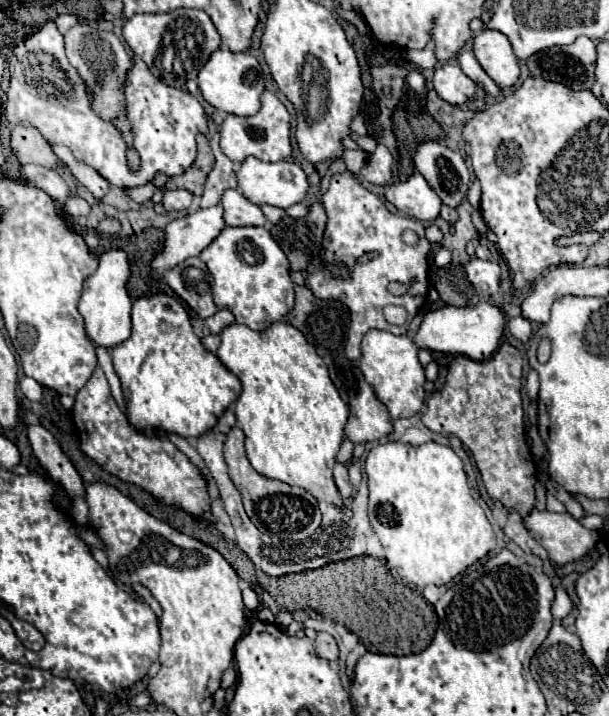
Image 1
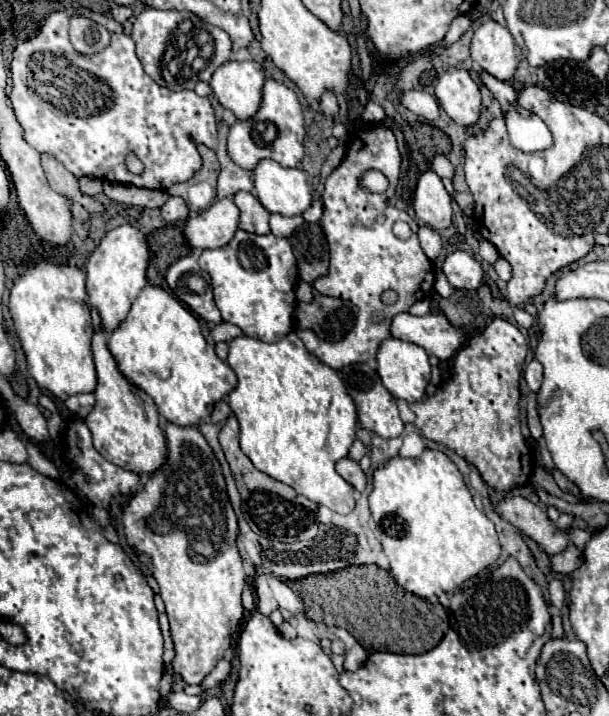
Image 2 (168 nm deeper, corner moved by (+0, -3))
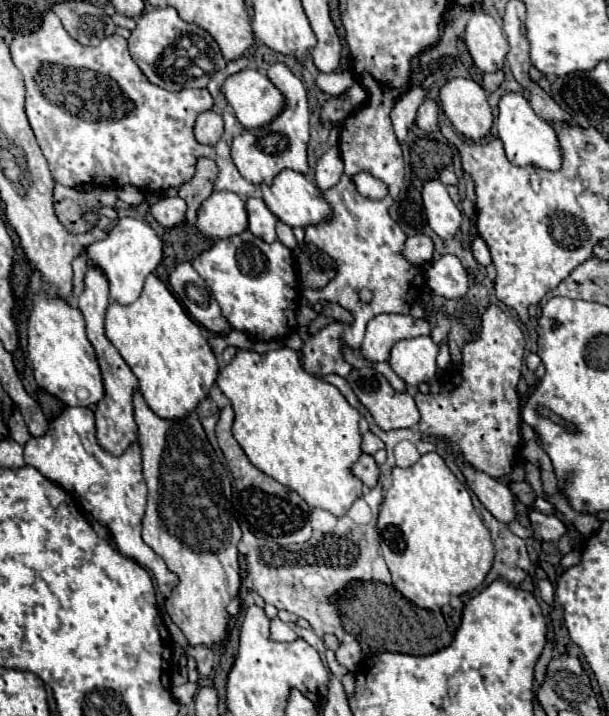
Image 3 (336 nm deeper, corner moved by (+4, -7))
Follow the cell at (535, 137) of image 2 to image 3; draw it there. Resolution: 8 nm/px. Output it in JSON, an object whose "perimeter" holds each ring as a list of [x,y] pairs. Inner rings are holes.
{"perimeter":[[[509,92],[501,98],[497,128],[499,128],[499,138],[505,144],[505,152],[507,152],[507,158],[511,164],[535,166],[535,168],[543,168],[543,170],[561,168],[563,152],[561,152],[561,144],[559,144],[555,128],[533,112],[529,100],[525,100],[523,94]]]}

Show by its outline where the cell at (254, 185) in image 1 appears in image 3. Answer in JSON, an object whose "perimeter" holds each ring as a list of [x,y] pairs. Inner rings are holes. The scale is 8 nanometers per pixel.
{"perimeter":[[[283,170],[281,174],[275,176],[275,180],[273,180],[271,186],[263,184],[261,190],[263,190],[263,200],[265,200],[267,208],[269,208],[281,222],[285,222],[285,224],[291,226],[291,228],[297,228],[297,226],[299,226],[299,228],[307,228],[307,226],[311,226],[311,224],[317,226],[317,224],[329,220],[331,214],[333,214],[329,202],[323,198],[323,192],[317,188],[317,184],[309,182],[303,174],[299,174],[299,172],[295,172],[295,170]]]}

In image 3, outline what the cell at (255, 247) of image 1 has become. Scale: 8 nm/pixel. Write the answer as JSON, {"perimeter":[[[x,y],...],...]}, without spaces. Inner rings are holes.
{"perimeter":[[[245,230],[237,236],[215,242],[191,264],[213,290],[223,316],[235,330],[245,332],[255,340],[283,340],[295,330],[295,310],[299,306],[301,290],[297,290],[299,282],[295,276],[293,252],[279,240],[267,244]]]}

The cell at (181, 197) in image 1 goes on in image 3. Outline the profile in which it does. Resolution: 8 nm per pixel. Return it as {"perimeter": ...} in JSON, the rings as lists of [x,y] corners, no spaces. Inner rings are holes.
{"perimeter":[[[179,196],[161,198],[149,208],[149,212],[155,216],[155,220],[165,228],[173,228],[177,224],[183,224],[185,222],[185,210],[187,210],[187,204]]]}

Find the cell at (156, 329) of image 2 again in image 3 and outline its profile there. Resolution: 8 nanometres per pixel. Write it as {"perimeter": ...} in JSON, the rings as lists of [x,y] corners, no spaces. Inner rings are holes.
{"perimeter":[[[149,274],[141,296],[133,304],[127,304],[127,306],[117,302],[109,304],[107,318],[105,318],[105,336],[119,350],[123,360],[129,364],[129,368],[137,376],[139,392],[145,396],[145,402],[149,404],[149,408],[161,418],[171,420],[193,412],[199,400],[209,396],[209,388],[217,380],[219,366],[213,350],[203,338],[201,326],[189,318],[189,314],[183,310],[183,306],[177,302],[177,298],[171,294],[167,284],[157,274]]]}

